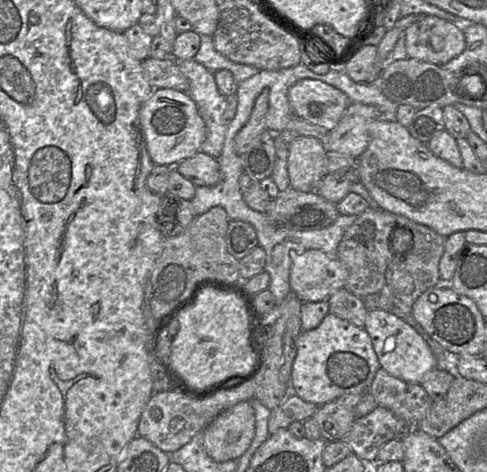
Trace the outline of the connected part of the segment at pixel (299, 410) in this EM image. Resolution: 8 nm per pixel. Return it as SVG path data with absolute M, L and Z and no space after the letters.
M290 393L276 408L270 410L268 432L270 435L280 429L287 429L294 421L304 421L313 417L319 406L302 400L294 393Z

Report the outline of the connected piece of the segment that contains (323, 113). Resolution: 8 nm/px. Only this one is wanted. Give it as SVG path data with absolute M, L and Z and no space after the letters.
M317 79L297 81L288 90L293 114L332 131L350 104L338 88Z

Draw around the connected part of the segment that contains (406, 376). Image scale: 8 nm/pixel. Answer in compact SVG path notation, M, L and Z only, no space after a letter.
M381 309L368 310L363 327L369 334L380 367L391 376L412 384L420 384L424 375L437 365L437 360L422 336L395 314Z

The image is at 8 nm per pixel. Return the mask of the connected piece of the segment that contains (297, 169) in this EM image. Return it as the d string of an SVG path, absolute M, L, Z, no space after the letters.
M298 136L289 144L288 175L290 188L316 191L325 176L325 145L317 138Z

